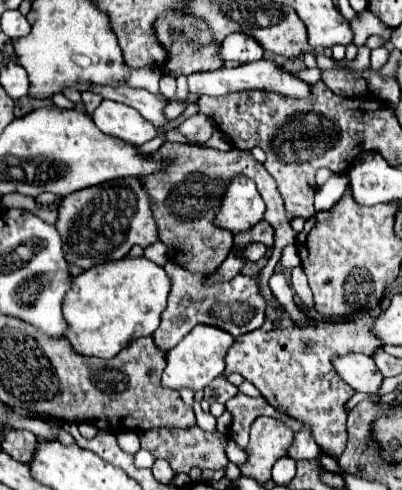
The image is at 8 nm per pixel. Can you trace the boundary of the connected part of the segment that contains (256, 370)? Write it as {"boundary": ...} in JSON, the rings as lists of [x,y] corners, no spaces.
{"boundary":[[[282,309],[282,315],[276,323],[266,319],[262,329],[236,337],[234,345],[228,349],[228,355],[226,355],[224,375],[240,373],[246,381],[250,381],[262,393],[262,397],[272,407],[276,407],[282,413],[288,413],[302,425],[310,425],[314,439],[322,451],[326,451],[332,457],[340,457],[342,451],[346,449],[346,439],[348,439],[346,403],[354,395],[354,389],[350,389],[350,385],[346,385],[342,377],[336,373],[332,359],[334,355],[338,357],[338,355],[348,355],[348,353],[364,353],[372,357],[374,351],[384,345],[376,335],[372,335],[372,325],[374,325],[374,317],[360,317],[360,321],[354,321],[354,323],[352,321],[332,323],[332,321],[318,321],[310,317],[310,325],[296,325],[286,313],[286,309]]]}

